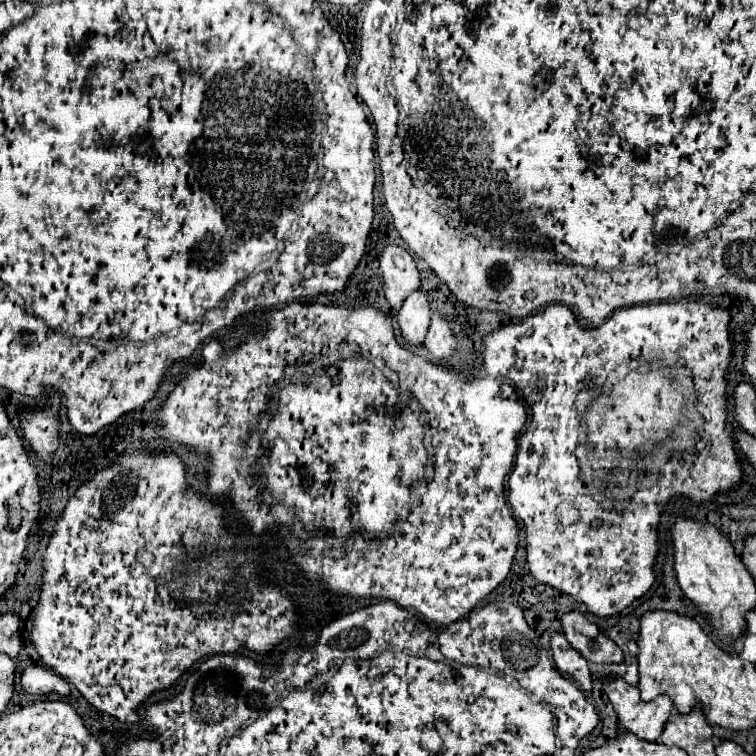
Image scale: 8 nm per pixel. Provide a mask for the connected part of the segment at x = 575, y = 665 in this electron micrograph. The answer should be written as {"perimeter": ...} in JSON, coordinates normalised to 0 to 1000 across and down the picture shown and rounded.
{"perimeter":[[[743,837],[730,840],[728,856],[730,856],[730,866],[733,866],[738,888],[751,893],[754,898],[759,898],[759,903],[765,903],[767,911],[783,914],[783,896],[780,896],[775,872],[767,872],[767,866],[762,866],[762,861],[757,861],[757,856],[751,856],[751,848],[746,845]]]}

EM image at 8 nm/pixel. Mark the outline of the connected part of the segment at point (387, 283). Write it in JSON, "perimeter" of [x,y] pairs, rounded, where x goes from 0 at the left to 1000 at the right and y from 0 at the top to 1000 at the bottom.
{"perimeter":[[[524,324],[508,329],[503,340],[503,374],[519,411],[526,417],[534,396],[556,380],[556,364],[540,332]]]}

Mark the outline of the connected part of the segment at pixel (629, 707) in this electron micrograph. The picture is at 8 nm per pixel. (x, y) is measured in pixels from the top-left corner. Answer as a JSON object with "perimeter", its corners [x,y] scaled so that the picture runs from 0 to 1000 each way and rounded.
{"perimeter":[[[799,898],[799,917],[804,919],[812,940],[817,943],[817,954],[828,967],[836,967],[844,978],[868,980],[886,948],[889,927],[881,919],[865,925],[862,930],[852,930],[847,925],[847,914],[841,909],[828,906],[825,898]]]}

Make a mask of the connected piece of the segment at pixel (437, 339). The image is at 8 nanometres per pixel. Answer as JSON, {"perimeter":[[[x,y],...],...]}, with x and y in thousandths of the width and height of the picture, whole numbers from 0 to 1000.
{"perimeter":[[[577,414],[571,417],[571,427],[569,427],[569,435],[563,443],[563,462],[579,478],[595,475],[603,462],[603,451],[601,451],[601,443],[598,443],[593,427]]]}

